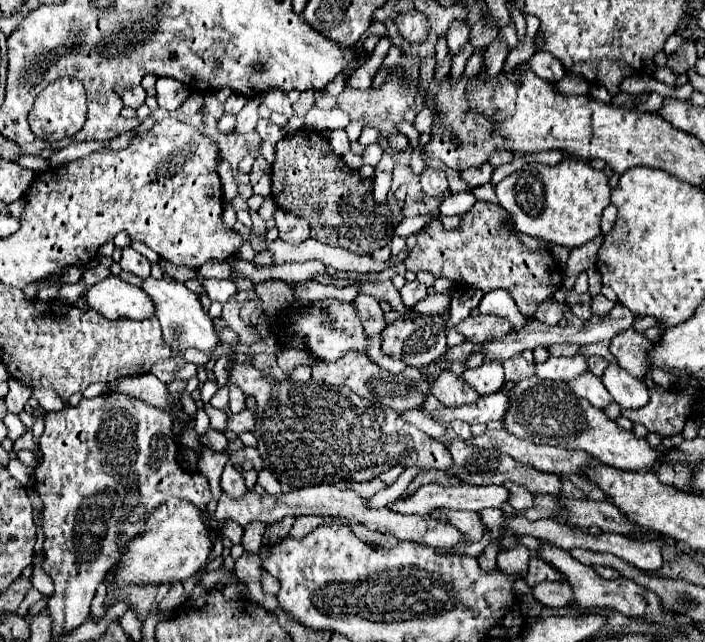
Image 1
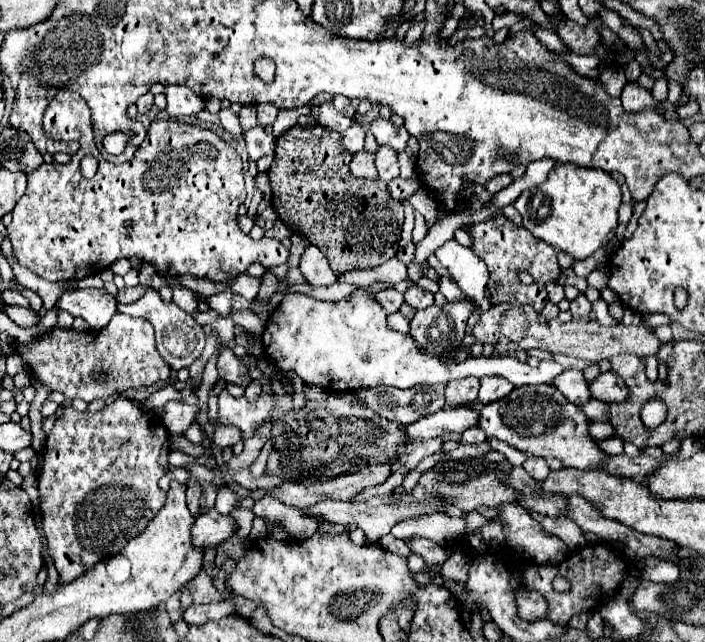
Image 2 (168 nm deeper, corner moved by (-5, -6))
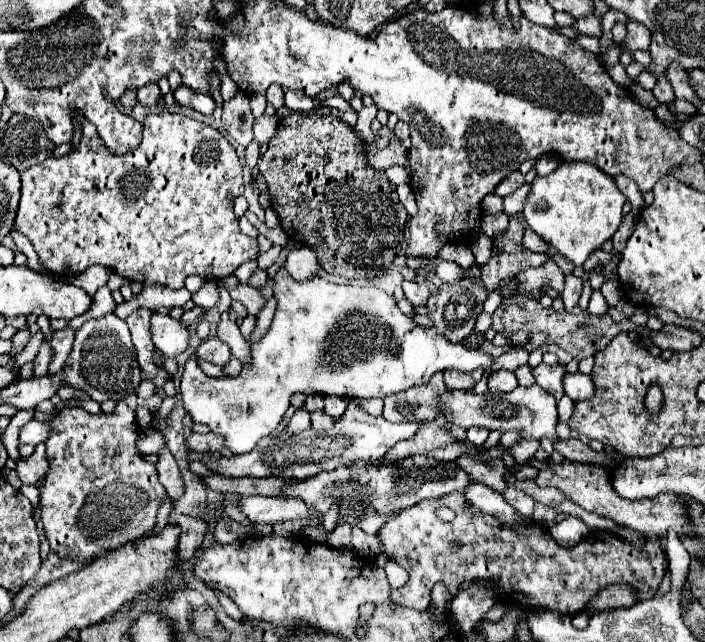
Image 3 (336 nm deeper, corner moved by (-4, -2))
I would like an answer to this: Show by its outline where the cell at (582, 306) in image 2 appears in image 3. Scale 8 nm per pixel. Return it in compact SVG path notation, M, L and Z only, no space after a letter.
M565 274L565 290L561 294L563 302L565 302L565 310L573 310L577 306L577 300L581 296L581 278L573 276L573 274Z

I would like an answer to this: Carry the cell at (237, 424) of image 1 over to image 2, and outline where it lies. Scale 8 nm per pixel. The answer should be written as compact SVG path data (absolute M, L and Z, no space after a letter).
M218 424L216 426L216 432L214 432L214 444L218 444L220 448L226 448L226 446L234 446L238 440L240 440L240 430L238 428L232 428L232 426L224 426L224 424Z

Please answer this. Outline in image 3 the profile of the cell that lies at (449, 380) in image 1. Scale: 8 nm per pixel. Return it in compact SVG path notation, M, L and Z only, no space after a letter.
M475 370L475 372L443 372L445 384L449 390L471 390L479 380L481 380L483 372Z

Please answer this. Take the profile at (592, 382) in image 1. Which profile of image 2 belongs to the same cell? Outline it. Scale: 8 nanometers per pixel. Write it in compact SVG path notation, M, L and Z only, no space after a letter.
M566 370L564 374L560 374L556 380L554 380L554 386L574 404L582 406L586 404L592 394L588 392L588 382L584 378L584 374L580 370Z

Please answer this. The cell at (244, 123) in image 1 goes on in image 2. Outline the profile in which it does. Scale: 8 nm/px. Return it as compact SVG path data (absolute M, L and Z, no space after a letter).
M258 104L258 126L268 126L276 120L278 108L274 104Z

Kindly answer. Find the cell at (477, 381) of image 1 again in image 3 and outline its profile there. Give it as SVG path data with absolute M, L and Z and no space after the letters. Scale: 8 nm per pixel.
M499 370L499 372L495 372L495 374L489 376L489 390L491 392L511 392L517 386L519 386L517 378L509 370Z

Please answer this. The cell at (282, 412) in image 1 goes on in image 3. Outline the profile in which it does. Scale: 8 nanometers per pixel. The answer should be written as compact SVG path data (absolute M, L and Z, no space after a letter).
M207 338L199 348L197 348L197 358L201 360L209 360L217 366L225 366L231 358L231 350L229 346L219 340L219 338Z

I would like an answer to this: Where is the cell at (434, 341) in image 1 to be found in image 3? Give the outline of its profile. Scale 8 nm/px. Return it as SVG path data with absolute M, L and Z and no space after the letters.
M463 278L461 284L443 284L435 294L429 296L429 302L427 302L427 310L433 320L433 326L443 336L447 336L449 342L465 340L473 332L477 316L483 312L483 302L485 302L487 294L489 292L487 292L487 288L483 288L481 282L471 282L469 278Z

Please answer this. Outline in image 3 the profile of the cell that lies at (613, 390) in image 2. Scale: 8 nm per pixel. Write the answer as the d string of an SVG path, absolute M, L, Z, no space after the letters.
M579 372L563 376L563 390L573 402L587 400L587 398L591 398L595 394L591 378L585 376L585 374L579 374Z

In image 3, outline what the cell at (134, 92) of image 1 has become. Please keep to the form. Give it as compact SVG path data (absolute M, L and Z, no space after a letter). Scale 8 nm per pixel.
M145 84L143 88L139 88L139 102L143 106L153 106L161 100L161 90L157 84Z

